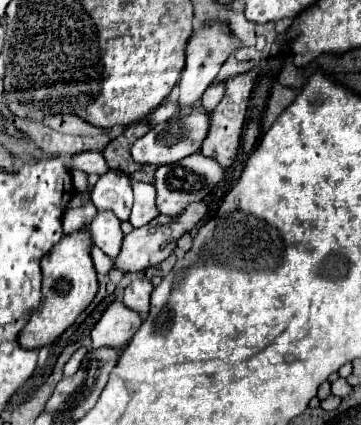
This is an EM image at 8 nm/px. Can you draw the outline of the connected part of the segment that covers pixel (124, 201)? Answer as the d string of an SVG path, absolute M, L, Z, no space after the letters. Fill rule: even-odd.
M108 170L92 188L92 202L98 212L110 210L120 222L128 220L132 208L132 186L126 174Z

